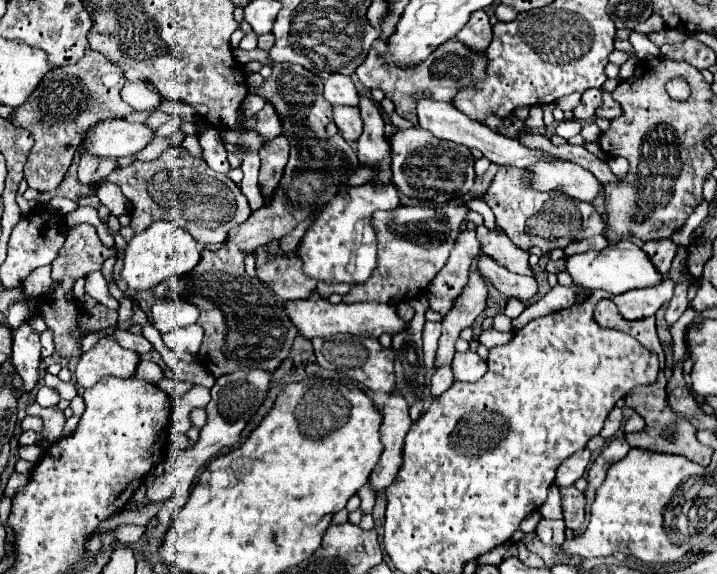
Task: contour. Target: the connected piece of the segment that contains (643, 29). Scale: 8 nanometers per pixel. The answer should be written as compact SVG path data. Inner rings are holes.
M652 15L652 17L646 19L644 23L640 23L640 27L636 27L636 31L638 31L638 33L644 33L644 35L648 35L648 33L652 33L652 31L662 31L662 29L664 29L664 23L662 23L660 15Z

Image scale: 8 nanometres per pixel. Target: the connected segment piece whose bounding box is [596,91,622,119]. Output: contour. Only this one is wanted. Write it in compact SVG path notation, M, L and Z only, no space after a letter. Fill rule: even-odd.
M604 91L604 105L596 111L596 117L606 117L606 119L614 119L616 115L622 113L620 103L616 103L606 91Z

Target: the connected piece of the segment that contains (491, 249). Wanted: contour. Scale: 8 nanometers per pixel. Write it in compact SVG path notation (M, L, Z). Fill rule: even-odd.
M484 225L476 229L476 239L480 241L480 247L486 255L492 255L502 267L506 267L512 273L520 275L532 275L530 265L528 265L528 251L516 249L514 243L506 235L496 235L488 231Z

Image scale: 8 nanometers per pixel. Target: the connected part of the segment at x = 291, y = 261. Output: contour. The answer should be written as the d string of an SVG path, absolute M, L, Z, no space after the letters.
M278 241L258 249L256 267L260 281L266 283L282 301L308 299L316 291L316 281L302 273L300 259L296 255L284 257L278 249Z

